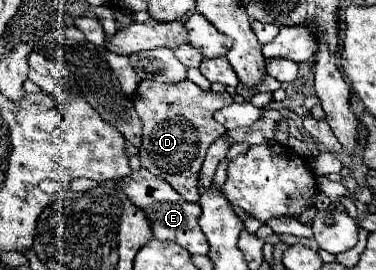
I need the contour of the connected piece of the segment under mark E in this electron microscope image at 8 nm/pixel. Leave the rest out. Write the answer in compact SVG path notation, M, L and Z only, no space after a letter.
M145 168L131 172L131 176L120 180L120 185L125 194L129 196L129 200L143 208L145 216L151 222L153 228L153 236L157 240L169 240L179 244L181 248L185 248L189 254L205 254L207 252L207 238L203 236L201 228L199 228L199 216L201 216L201 206L187 202L183 196L179 196L165 180L159 180L157 176L153 176L151 172L147 172Z

